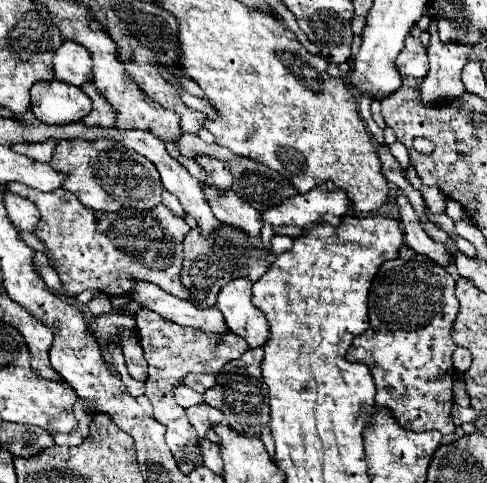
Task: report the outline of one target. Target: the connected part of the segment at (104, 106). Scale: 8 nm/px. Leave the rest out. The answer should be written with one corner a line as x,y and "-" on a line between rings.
85,84
81,88
91,100
93,100
93,110
89,116
83,118
83,124
87,126
101,126
101,128
113,128
115,124
115,110
95,92
93,84

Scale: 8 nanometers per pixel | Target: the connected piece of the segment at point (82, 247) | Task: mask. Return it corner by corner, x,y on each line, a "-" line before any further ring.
7,182
5,188
37,204
41,222
35,234
47,244
53,256
65,296
75,296
83,290
103,292
107,296
123,296
131,290
131,280
147,280
173,296
189,300
187,290
179,280
183,266
183,238
189,232
189,226
183,218
177,218
163,204
139,214
103,214
83,208
75,194
63,188
57,188
53,192
39,192
19,182

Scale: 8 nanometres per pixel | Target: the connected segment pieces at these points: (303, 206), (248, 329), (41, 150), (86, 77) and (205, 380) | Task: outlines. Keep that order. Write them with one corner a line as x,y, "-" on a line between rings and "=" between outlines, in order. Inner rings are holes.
327,182
323,184
323,188
285,198
281,204
261,212
261,216
273,228
283,224
305,228
315,222
329,222
333,226
339,226
339,218
349,212
351,204
347,204
345,192
=
247,276
227,282
217,296
217,308
223,312
229,330
243,336
249,346
259,346
265,344
269,328
263,312
253,304
251,286
=
45,140
39,144
17,144
17,146
13,146
13,150
19,154
25,154
37,162
51,162
53,150
55,150
55,140
=
65,40
53,56
53,70
55,70
55,80
73,84
73,86
83,86
85,82
93,80
91,72
91,56
87,48
81,44
75,44
71,40
=
187,374
183,378
183,384
193,388
195,392
203,394
207,388
211,388
215,384
215,376
211,376
211,374

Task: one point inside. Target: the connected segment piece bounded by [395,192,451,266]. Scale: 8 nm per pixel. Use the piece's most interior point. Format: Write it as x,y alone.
416,238

